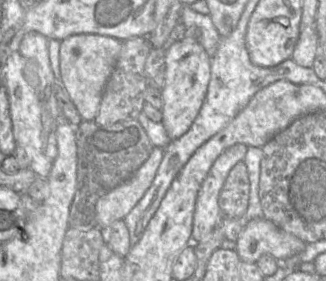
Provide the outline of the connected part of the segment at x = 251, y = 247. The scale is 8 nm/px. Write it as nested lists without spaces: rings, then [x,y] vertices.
[[[265,218],[245,221],[236,242],[236,252],[241,261],[248,263],[256,263],[264,254],[269,254],[277,260],[286,260],[306,247],[304,241]]]

